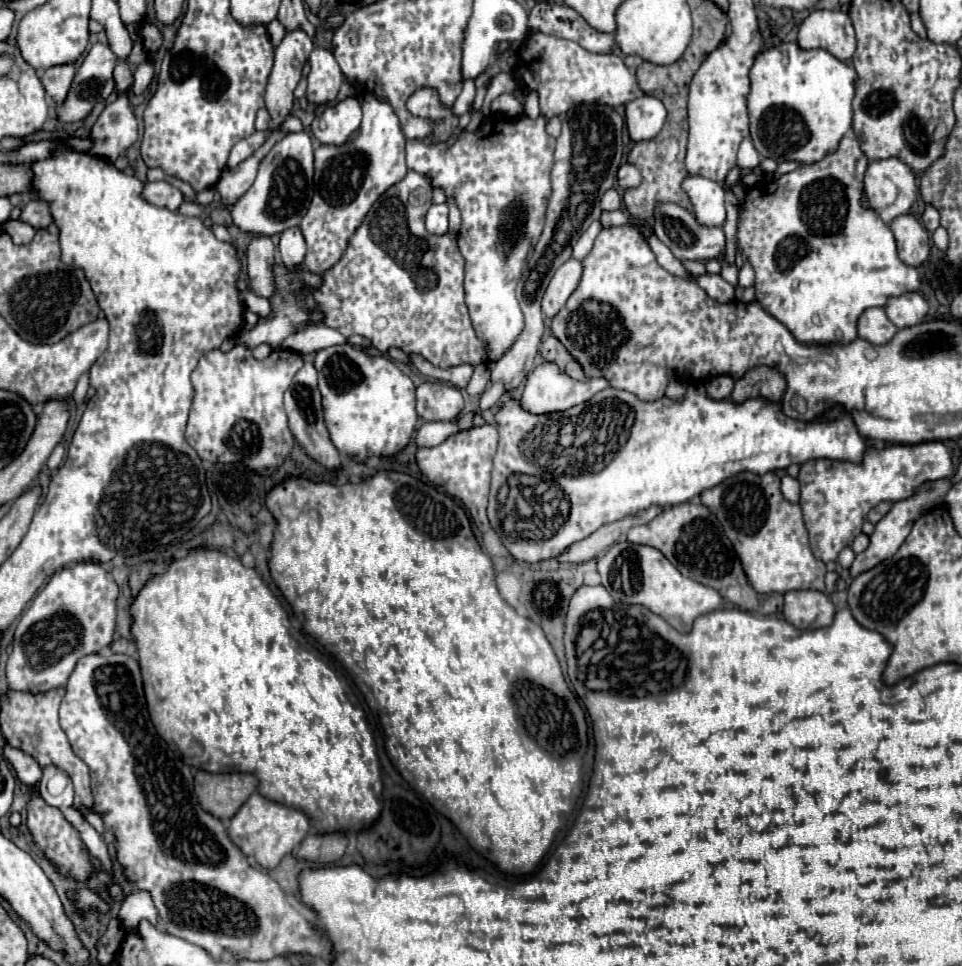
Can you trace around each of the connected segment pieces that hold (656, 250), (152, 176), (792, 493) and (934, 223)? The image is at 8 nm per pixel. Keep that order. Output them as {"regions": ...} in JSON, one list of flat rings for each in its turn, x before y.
{"regions":[[[651,236,651,238,649,238,649,246,651,246,653,254,657,256,657,262,659,262,665,270,669,270,671,274,681,276,681,278,685,278,685,280,691,280,691,276,687,276,687,270,681,266,681,262,671,254,671,250,669,250,657,236]],[[149,168,149,170,147,170,147,180,149,180,149,182,159,182,159,180,163,180,163,182,169,182,169,184,173,184,175,188,181,188,181,190,183,190,183,182,177,180,177,178,173,178,173,176,167,176,161,168]],[[785,474,785,476,781,478,781,492,783,492,783,496,785,496,789,502,797,502,797,500,799,500,799,482,797,482,797,478]],[[927,206,927,208,925,208,921,220,923,220,923,224,925,224,925,228,927,228,929,232,935,232,935,230,939,228,939,212,937,212,933,206]]]}

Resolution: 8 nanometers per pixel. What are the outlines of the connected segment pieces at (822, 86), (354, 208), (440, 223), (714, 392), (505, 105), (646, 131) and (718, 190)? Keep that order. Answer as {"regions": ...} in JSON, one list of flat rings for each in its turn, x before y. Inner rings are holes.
{"regions":[[[785,42,759,54,749,78,751,92,747,108,751,120,751,140,763,158,773,158,775,162,795,160,799,164,813,164,837,150,841,138,851,128,849,114,853,114,851,100,857,84,857,72,851,66,843,64,825,50,801,50,793,42]],[[365,96,361,108,363,122,347,144,319,146,315,150,315,196,301,220,307,242,303,266,311,268,311,272,325,272,341,260,353,232,361,226,375,200,403,180,409,170,405,164,405,138,393,108,375,96]],[[433,204,425,218,425,228,431,234,445,234,447,232,447,204]],[[717,376,707,384,707,396,713,400,725,400,731,396,731,388,733,388,735,380,729,376]],[[503,93,493,100,491,112,501,112,507,118,519,118,523,114,523,104,513,93]],[[641,96,627,104,625,124,633,142,651,140,665,122,665,106,653,96]],[[687,176,683,180,683,190,687,192,699,224,723,226,725,222,725,190,721,184,705,176]]]}

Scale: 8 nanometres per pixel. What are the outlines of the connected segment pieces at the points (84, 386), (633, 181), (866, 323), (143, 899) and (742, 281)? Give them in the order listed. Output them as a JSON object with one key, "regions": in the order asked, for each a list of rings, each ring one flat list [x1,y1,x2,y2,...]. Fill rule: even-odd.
{"regions":[[[87,372,79,378,76,384,75,390,72,394,72,399,77,405,80,405,86,402,86,396,87,396,87,391,89,387,90,387,89,373]],[[623,164,619,168,619,176,617,176,617,182,623,190,627,188,635,188,641,184,641,172,633,166,633,164]],[[869,308,859,318,857,332,859,332,859,338,875,346,881,346,881,344,887,344,897,334,897,328,895,324,891,324,891,320,887,320,887,314,883,308]],[[135,890,123,902,123,908,119,912,119,920,121,920,123,928,129,930,131,934,137,934,137,926,143,920,147,920,151,924,157,924,157,912,155,912,155,906,151,904,151,896,147,896,147,892]],[[745,260,743,262,743,266,739,268,739,286,753,286,753,268,751,268,751,264,749,264,749,260]]]}

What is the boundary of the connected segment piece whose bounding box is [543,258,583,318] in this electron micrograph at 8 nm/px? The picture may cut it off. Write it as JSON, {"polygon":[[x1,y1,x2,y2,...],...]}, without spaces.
{"polygon":[[569,258,553,274,553,278,545,290,545,296,543,296,543,314,547,318,553,318,563,308,567,298,575,292,577,284,581,280,581,274,583,274,583,266,575,258]]}

